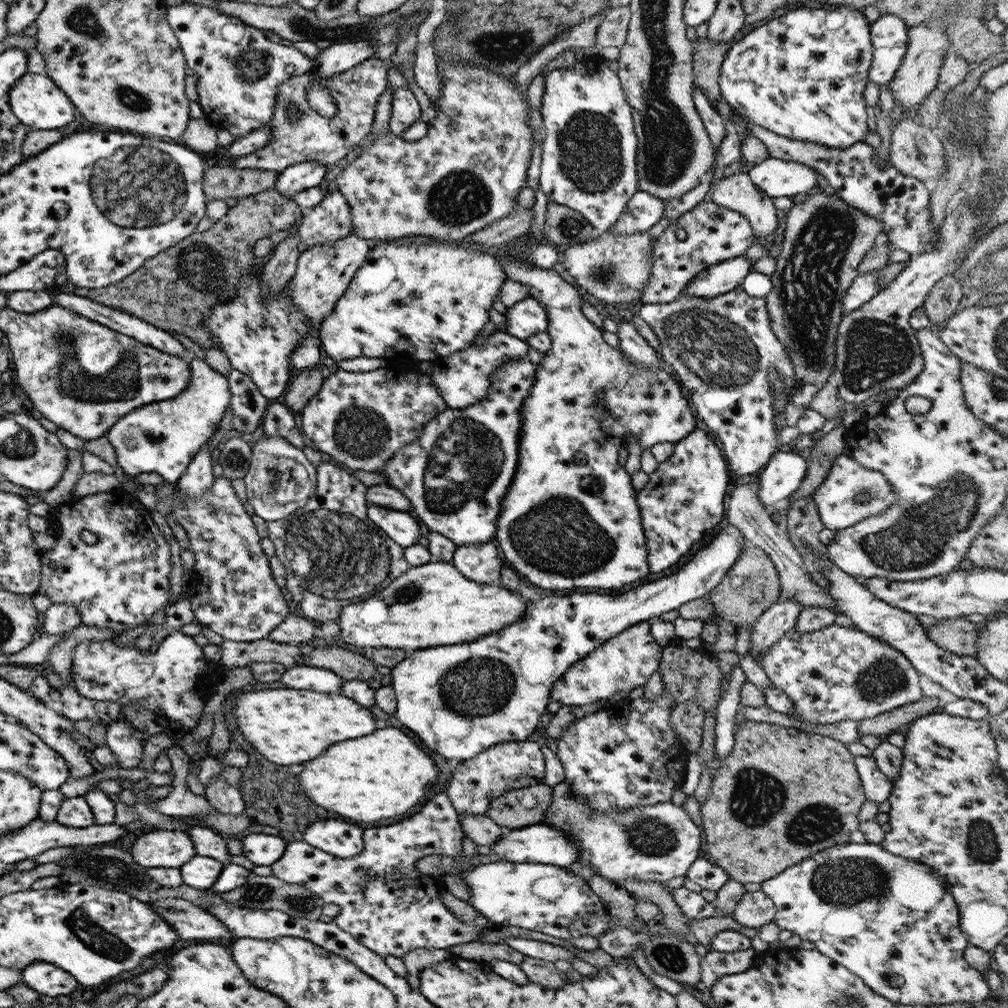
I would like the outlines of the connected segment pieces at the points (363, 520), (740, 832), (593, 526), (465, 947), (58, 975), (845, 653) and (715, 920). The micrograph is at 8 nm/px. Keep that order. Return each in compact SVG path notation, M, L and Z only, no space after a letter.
M321 462L316 468L314 483L314 494L304 505L281 520L266 522L266 526L267 538L274 544L275 557L286 570L285 589L305 619L319 625L335 622L345 606L371 598L411 566L404 559L404 548L393 542L366 517L366 486L355 479L349 470L338 464Z
M743 720L742 724L737 724L732 750L722 759L716 761L715 775L712 777L709 794L705 802L700 805L701 826L703 836L705 836L707 854L713 858L715 865L720 866L726 872L730 880L739 882L741 885L747 883L760 884L780 874L788 866L797 864L824 848L849 842L849 834L858 829L857 812L859 806L866 800L858 777L859 769L857 765L858 761L847 751L844 744L827 738L827 736L819 736L819 734L813 734L812 732L801 732L801 730L769 724L768 722Z
M512 242L507 244L503 254L499 256L498 264L503 269L506 279L520 282L528 288L528 297L534 298L541 303L546 314L547 326L544 330L551 339L551 346L547 352L543 353L542 359L534 370L533 386L529 388L529 393L523 398L520 406L520 435L518 436L517 464L513 478L508 489L501 499L500 511L496 520L496 529L493 540L497 540L501 554L509 567L519 572L525 580L531 582L539 588L547 590L569 590L569 589L610 589L617 590L631 582L637 582L649 574L649 567L646 559L646 544L643 529L641 528L639 507L635 500L636 491L629 483L629 474L617 463L617 451L620 446L627 446L627 432L633 436L633 439L639 442L639 446L650 448L653 444L660 442L676 443L680 438L689 434L695 427L694 415L688 406L688 400L683 395L683 390L679 382L673 376L664 370L649 370L648 366L638 366L634 362L628 362L618 348L607 345L601 337L602 331L599 330L582 311L582 298L577 293L577 286L571 282L568 283L558 274L556 268L544 269L535 266L530 258L527 258L525 252L517 250L511 246Z
M471 941L463 944L454 944L447 948L452 956L469 960L480 961L488 964L492 960L504 960L511 964L518 965L524 958L524 954L513 950L505 943L480 943Z
M33 961L21 970L22 982L38 992L44 1000L69 995L77 981L50 962Z
M834 624L813 633L797 633L795 628L789 629L768 648L765 655L761 655L758 665L772 686L784 692L793 703L794 710L785 715L814 725L873 718L888 710L917 702L922 697L917 671L898 650L857 629L850 630Z
M713 916L702 919L688 919L688 927L690 932L694 934L696 939L705 946L707 952L714 952L710 947L710 938L720 930L735 930L742 933L747 938L757 935L759 928L747 928L737 924L732 917Z

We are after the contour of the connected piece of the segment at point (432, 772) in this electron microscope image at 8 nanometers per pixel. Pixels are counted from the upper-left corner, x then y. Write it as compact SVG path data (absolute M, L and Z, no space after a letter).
M381 728L367 736L337 742L301 766L299 786L313 804L355 824L361 820L361 825L369 822L374 825L375 820L405 814L415 804L421 804L425 792L437 784L435 763L411 738L395 728Z

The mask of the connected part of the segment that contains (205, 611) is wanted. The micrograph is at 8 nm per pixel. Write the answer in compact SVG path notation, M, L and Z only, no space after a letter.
M221 476L215 478L213 484L201 496L186 498L180 492L173 490L171 485L157 486L153 493L157 496L170 496L175 503L175 509L167 516L173 518L189 538L188 547L194 556L194 568L191 570L190 604L195 623L203 626L221 638L235 642L253 642L266 639L266 635L289 615L287 602L283 599L281 590L273 580L267 556L261 551L259 536L251 523L250 511L246 505L237 500L229 481Z

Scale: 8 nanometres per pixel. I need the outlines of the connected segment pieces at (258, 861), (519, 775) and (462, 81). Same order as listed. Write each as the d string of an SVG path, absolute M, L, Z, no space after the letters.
M260 830L245 832L245 836L240 837L242 855L255 867L270 866L283 854L288 840L287 835L282 834L266 834Z
M536 737L526 741L504 742L489 746L469 760L454 763L446 793L458 816L467 813L486 814L492 798L511 789L541 783L544 778L544 758L540 747Z
M436 58L436 70L440 76L440 97L434 102L435 118L427 122L427 134L424 138L416 142L405 142L398 136L387 134L371 143L359 157L357 157L347 169L335 181L332 186L343 195L349 205L352 232L361 240L379 240L385 242L405 241L405 236L433 236L431 241L441 242L441 240L460 241L465 236L470 236L475 231L491 224L493 221L503 218L517 208L514 198L518 192L527 186L527 169L529 158L533 150L533 138L531 138L531 128L527 124L527 91L521 90L517 83L514 83L513 76L506 77L498 75L493 71L481 68L473 63L462 63L461 61L442 61Z

